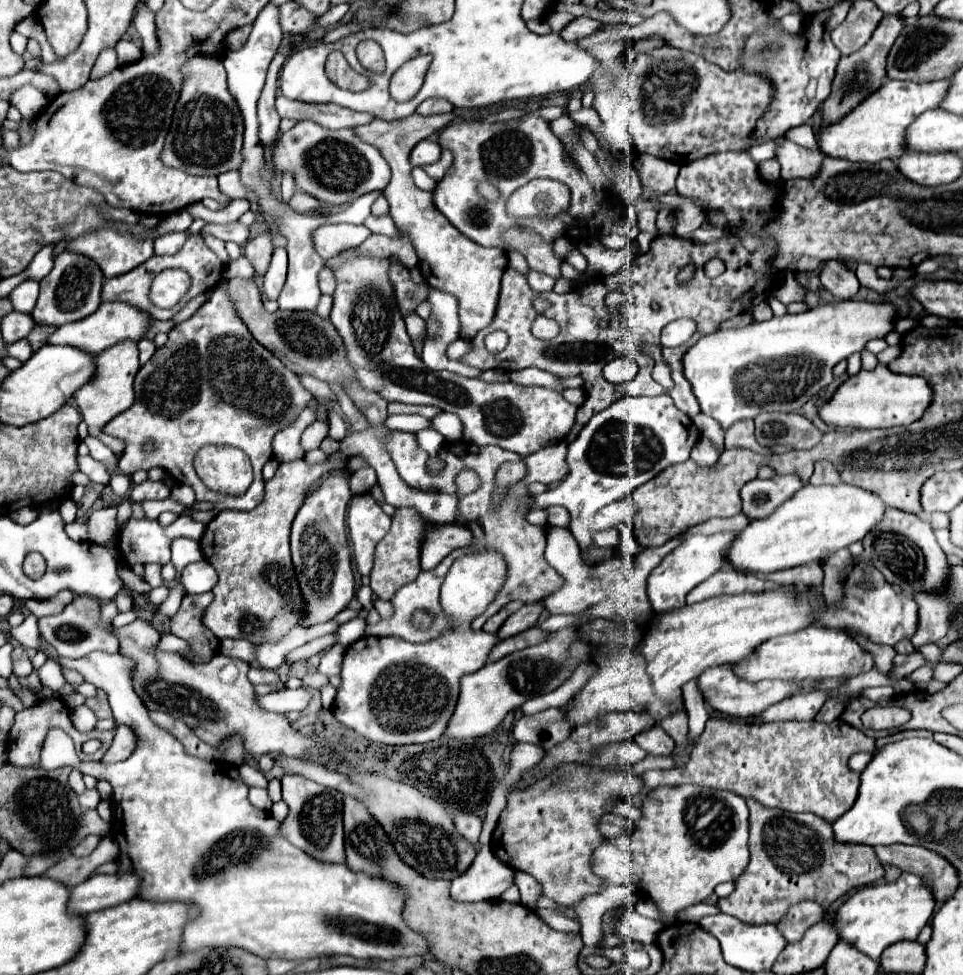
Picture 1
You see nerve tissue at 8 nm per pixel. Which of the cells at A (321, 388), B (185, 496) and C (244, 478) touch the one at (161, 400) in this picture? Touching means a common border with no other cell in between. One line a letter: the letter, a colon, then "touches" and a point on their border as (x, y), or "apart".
A: touches (306, 387)
B: touches (188, 486)
C: touches (217, 490)

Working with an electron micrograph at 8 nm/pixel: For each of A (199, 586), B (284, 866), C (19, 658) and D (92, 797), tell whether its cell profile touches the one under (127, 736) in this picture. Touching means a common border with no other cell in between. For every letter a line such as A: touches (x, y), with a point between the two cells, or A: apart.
A: apart
B: touches (132, 751)
C: apart
D: apart

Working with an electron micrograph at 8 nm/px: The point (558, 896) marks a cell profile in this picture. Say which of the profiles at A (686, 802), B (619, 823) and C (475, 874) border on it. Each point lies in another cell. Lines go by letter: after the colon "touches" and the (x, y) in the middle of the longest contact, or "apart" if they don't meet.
A: touches (591, 866)
B: touches (598, 823)
C: touches (501, 860)

